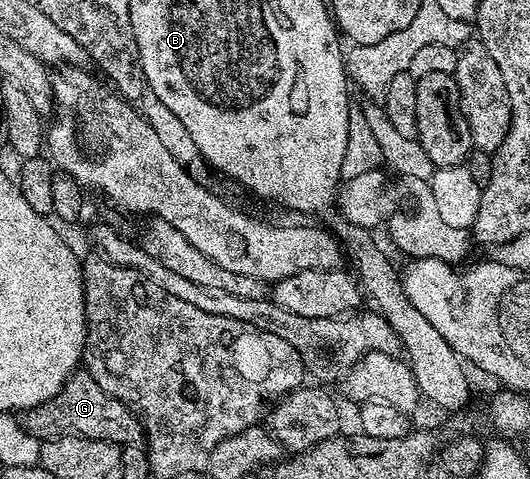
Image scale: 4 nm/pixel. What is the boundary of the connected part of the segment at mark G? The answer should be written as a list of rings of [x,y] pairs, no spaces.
[[[76,369],[65,385],[49,401],[31,407],[21,419],[23,427],[40,441],[80,435],[106,443],[118,443],[120,447],[130,443],[143,443],[143,422],[117,397],[105,393],[97,381],[85,369]]]

